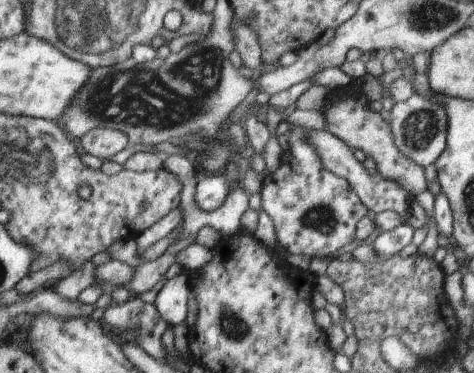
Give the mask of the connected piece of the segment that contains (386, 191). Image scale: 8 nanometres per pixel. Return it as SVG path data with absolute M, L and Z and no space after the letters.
M325 129L309 130L309 142L317 148L317 154L321 158L322 165L340 179L345 179L347 184L351 186L351 190L357 192L358 197L365 203L369 212L377 214L381 211L392 210L398 212L402 216L402 222L405 222L404 214L405 210L407 210L409 195L398 183L383 178L377 172L369 176L363 165L355 159L350 147L342 139L337 138Z

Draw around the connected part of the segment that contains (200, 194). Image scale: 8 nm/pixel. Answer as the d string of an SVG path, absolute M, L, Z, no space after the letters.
M229 163L217 173L205 174L194 187L194 203L199 210L208 213L216 209L223 202L231 182L237 181L238 187L241 186L235 170L234 165Z

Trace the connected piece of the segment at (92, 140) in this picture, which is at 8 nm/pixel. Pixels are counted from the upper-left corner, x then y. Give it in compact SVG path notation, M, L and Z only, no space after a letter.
M97 127L79 137L79 144L83 152L105 159L127 146L127 135L111 127Z

